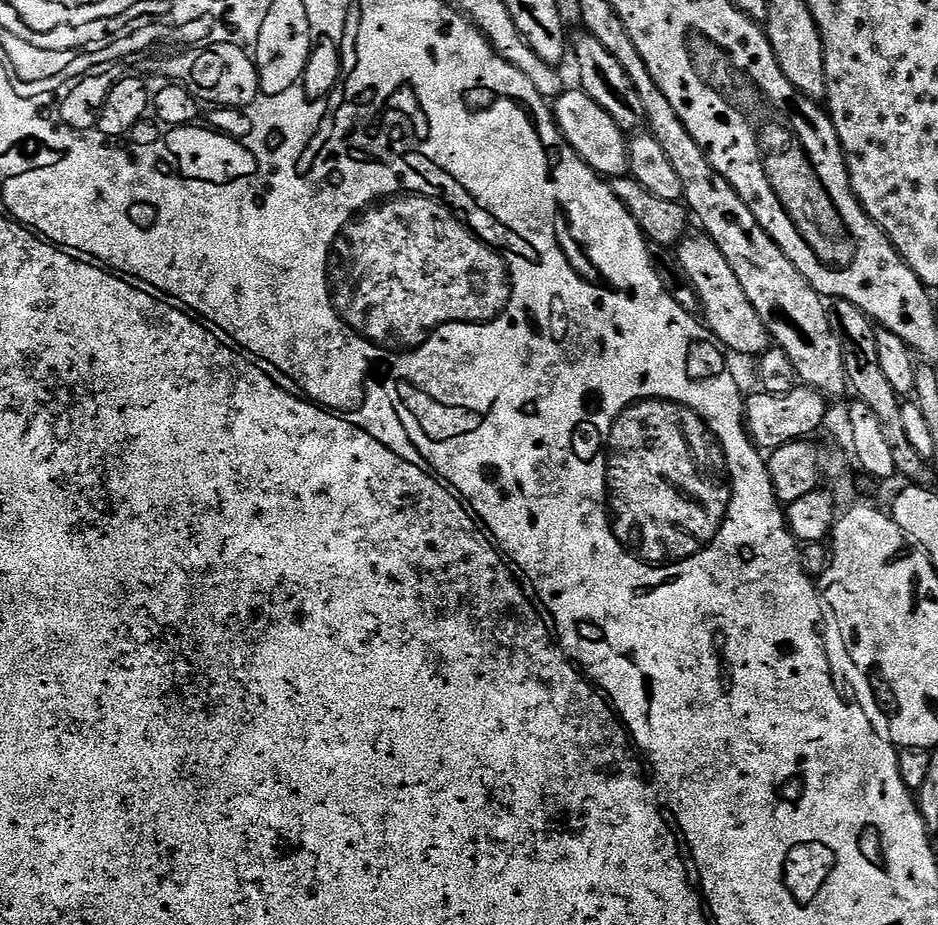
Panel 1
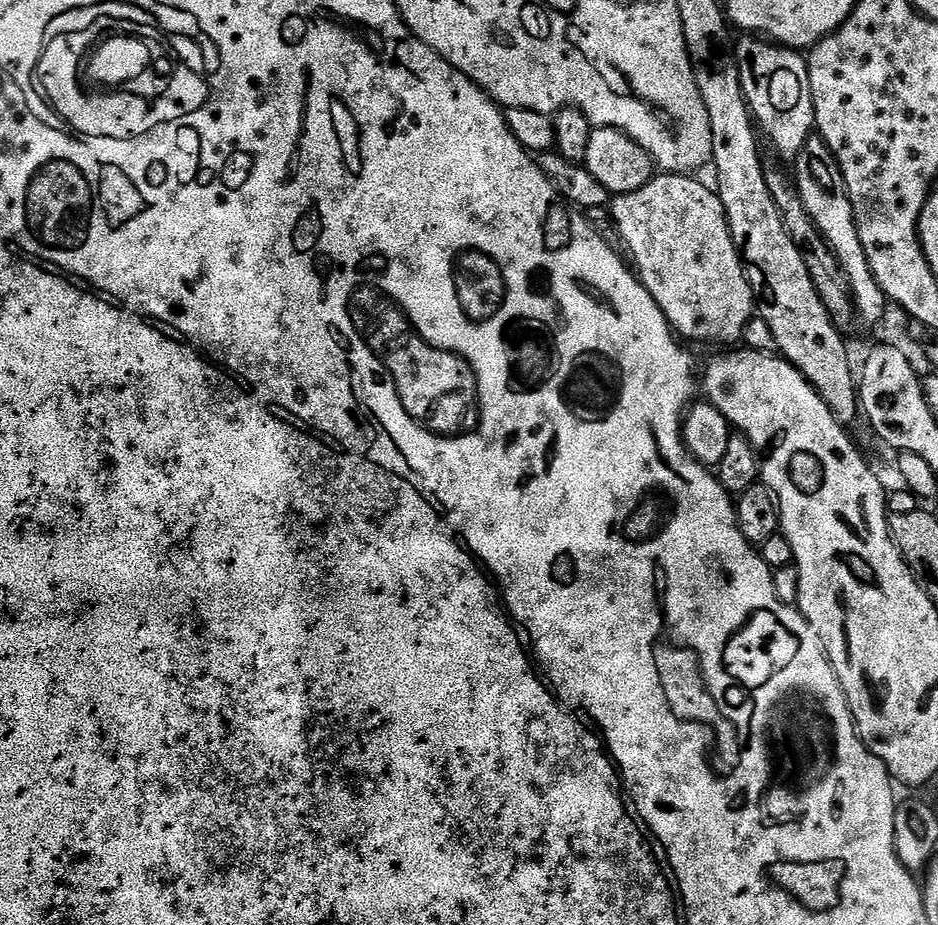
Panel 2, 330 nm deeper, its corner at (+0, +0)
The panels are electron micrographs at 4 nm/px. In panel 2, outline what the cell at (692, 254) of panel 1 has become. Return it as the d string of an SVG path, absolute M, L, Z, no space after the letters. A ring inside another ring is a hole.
M688 174L653 175L652 180L642 186L642 190L615 197L610 204L610 213L628 247L630 260L632 255L631 263L639 275L640 283L652 295L673 329L685 341L709 340L712 344L732 346L735 340L737 343L743 337L746 322L754 315L752 287L748 285L748 276L744 273L740 254L732 241L720 193L709 185L708 189L696 179L700 178Z

